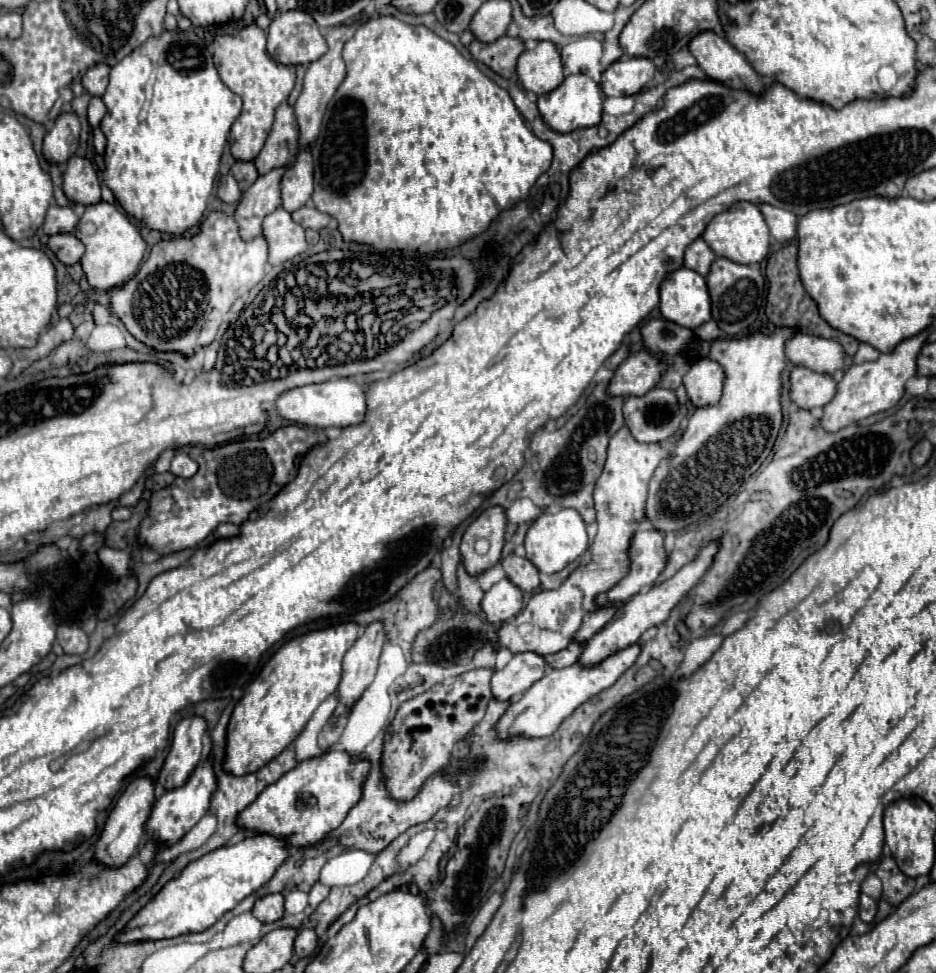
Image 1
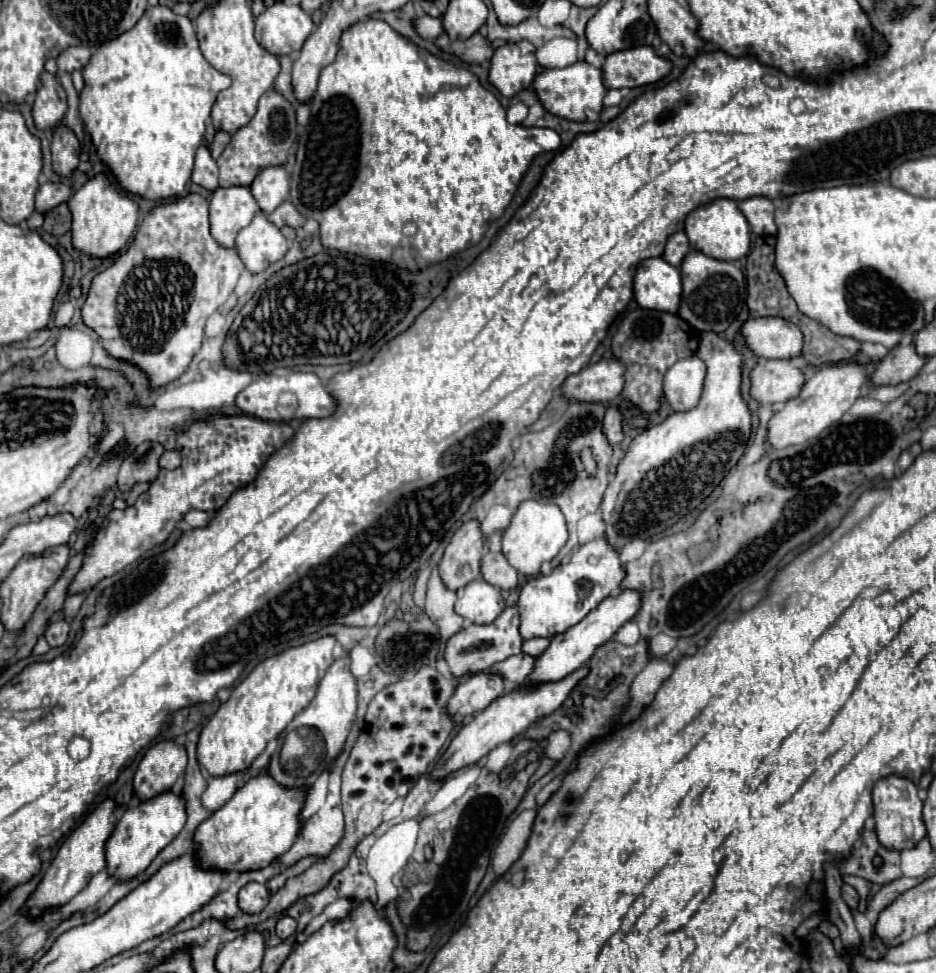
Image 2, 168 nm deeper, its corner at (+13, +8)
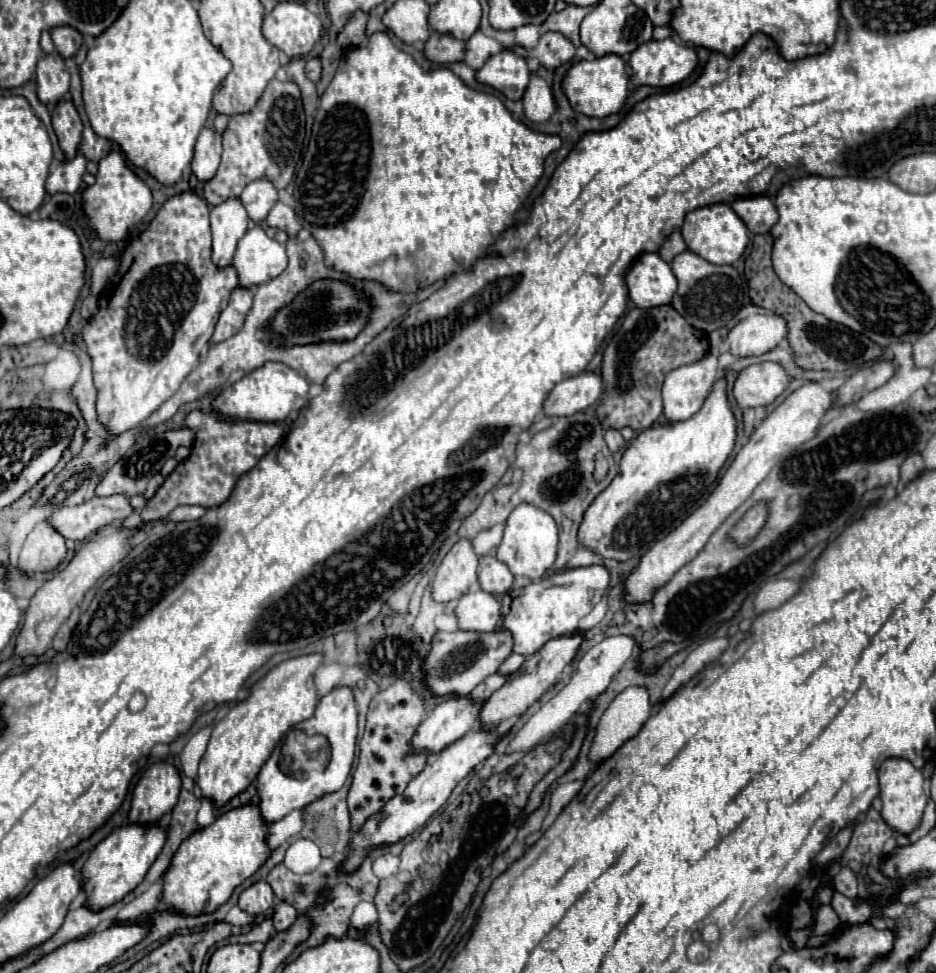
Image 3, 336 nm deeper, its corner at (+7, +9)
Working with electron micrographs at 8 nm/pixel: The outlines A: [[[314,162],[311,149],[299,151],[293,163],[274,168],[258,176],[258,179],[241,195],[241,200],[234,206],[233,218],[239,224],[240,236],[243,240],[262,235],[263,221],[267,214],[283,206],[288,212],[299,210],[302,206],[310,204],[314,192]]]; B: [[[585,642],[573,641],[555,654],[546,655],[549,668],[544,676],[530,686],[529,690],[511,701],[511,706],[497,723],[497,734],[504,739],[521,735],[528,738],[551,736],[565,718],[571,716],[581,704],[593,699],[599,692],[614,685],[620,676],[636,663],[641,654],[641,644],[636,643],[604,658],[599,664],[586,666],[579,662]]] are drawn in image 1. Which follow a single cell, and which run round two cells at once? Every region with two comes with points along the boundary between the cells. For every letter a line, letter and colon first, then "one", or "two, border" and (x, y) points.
A: two, border (291, 164), (281, 177), (281, 205)
B: two, border (578, 661), (566, 667), (549, 667)

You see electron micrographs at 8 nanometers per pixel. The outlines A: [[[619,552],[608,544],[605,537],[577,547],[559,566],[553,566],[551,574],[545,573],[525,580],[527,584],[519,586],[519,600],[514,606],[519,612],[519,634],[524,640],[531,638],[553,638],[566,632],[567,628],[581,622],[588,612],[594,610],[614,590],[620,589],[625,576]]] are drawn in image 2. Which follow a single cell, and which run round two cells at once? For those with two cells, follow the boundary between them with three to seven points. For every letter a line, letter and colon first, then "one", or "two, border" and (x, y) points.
A: one

